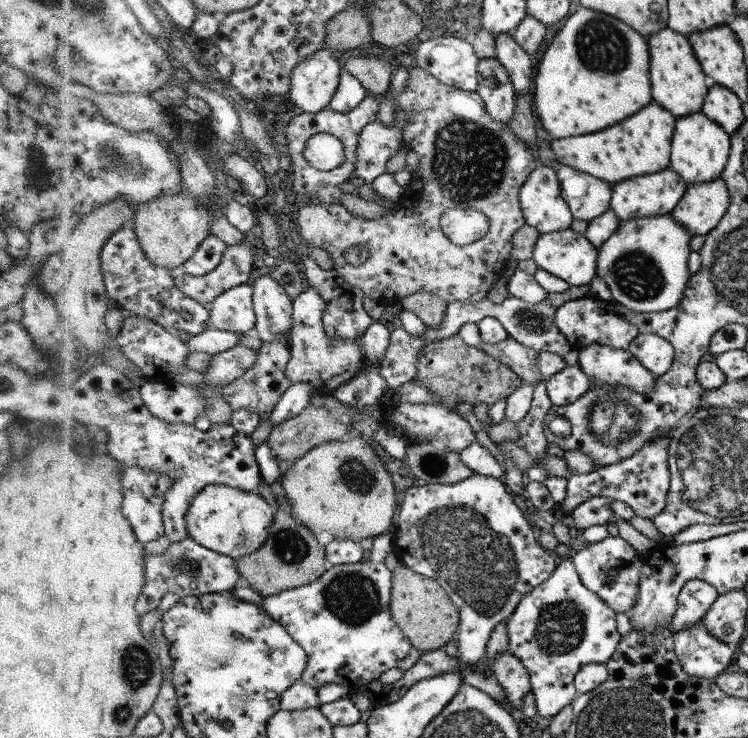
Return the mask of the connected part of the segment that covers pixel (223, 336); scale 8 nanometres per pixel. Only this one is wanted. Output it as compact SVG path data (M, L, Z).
M212 326L201 335L191 336L186 342L190 350L194 352L203 352L206 354L222 354L231 348L242 344L245 334L234 334L234 332L223 331Z

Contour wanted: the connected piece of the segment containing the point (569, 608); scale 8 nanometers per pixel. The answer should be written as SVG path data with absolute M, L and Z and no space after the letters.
M569 558L558 564L556 571L540 586L525 595L520 606L508 619L508 652L524 664L530 679L530 688L534 694L537 714L544 718L557 715L577 698L577 672L590 663L606 664L613 658L620 646L622 637L618 633L616 614L605 600L593 590L582 584L576 565Z

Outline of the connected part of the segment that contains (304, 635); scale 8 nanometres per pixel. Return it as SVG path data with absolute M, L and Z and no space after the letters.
M378 538L374 542L368 562L356 564L341 564L328 567L324 575L314 582L281 592L276 596L267 597L263 606L280 624L286 625L294 638L309 652L310 662L302 680L312 688L322 688L326 684L345 686L348 697L357 694L359 688L364 688L381 678L391 668L402 668L407 671L418 659L418 649L401 631L397 621L390 612L393 594L393 574L384 566L384 558L392 552L392 546L386 538Z

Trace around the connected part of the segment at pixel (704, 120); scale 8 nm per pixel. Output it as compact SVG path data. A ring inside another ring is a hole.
M702 111L676 120L671 142L670 166L678 176L685 178L688 186L712 182L725 170L732 152L732 136L717 121L710 120Z

